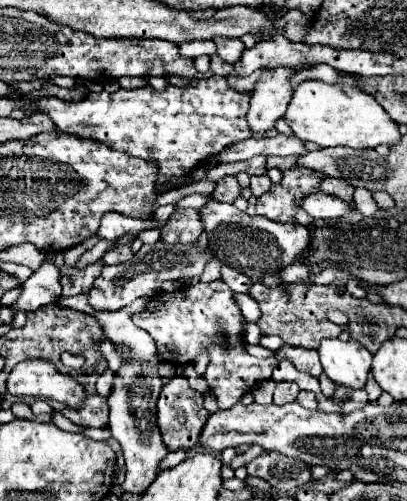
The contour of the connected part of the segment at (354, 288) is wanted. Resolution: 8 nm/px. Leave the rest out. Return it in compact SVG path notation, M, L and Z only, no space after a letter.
M350 279L348 283L346 283L346 291L352 295L352 297L356 297L356 299L362 299L362 297L366 297L366 287L362 285L362 281L358 279Z

